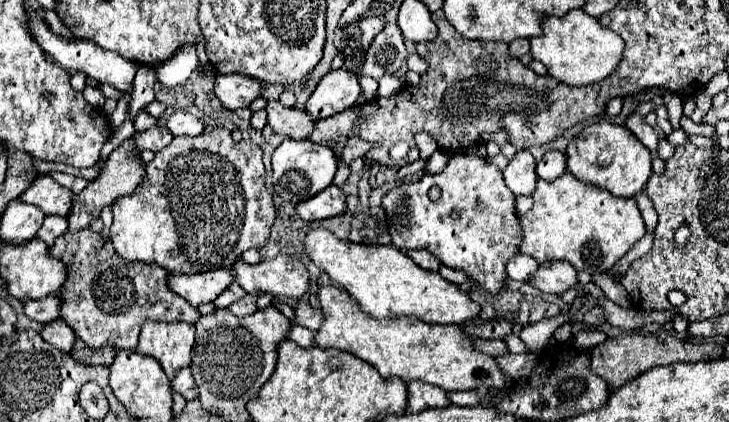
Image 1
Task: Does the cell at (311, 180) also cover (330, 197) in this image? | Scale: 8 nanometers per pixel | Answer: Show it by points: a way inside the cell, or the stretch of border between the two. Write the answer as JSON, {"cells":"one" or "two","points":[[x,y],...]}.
{"cells":"two","points":[[296,205],[310,200],[313,196],[318,196],[319,192],[322,192],[333,183]]}

